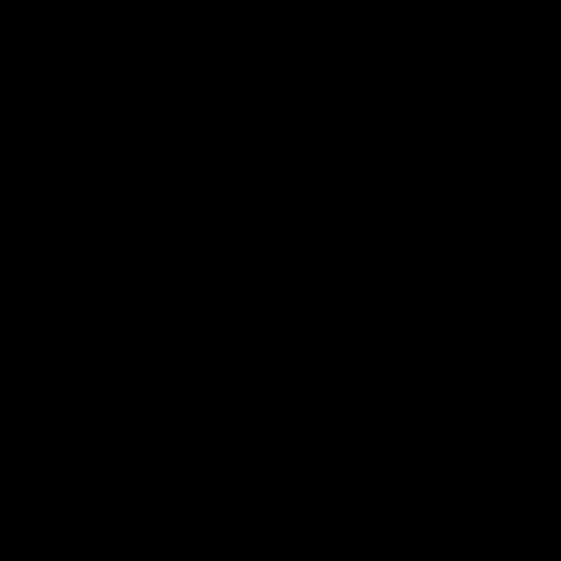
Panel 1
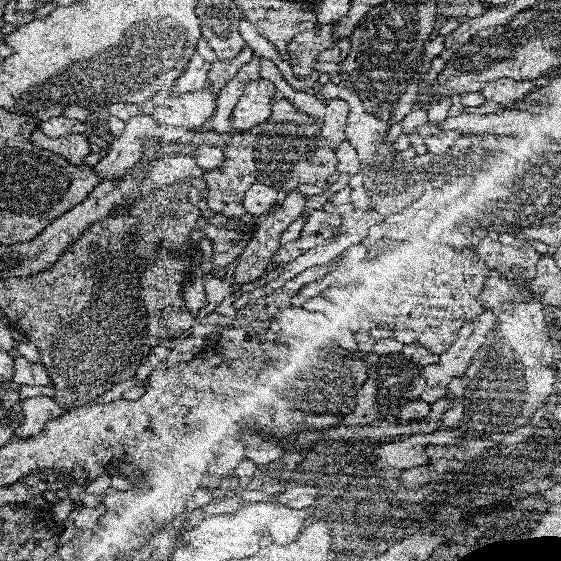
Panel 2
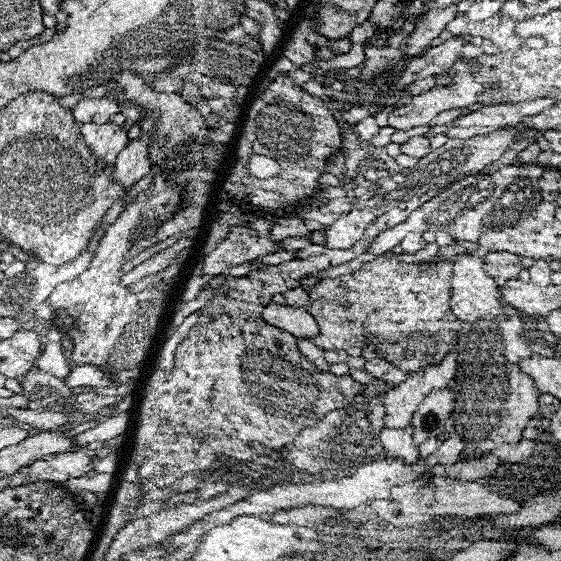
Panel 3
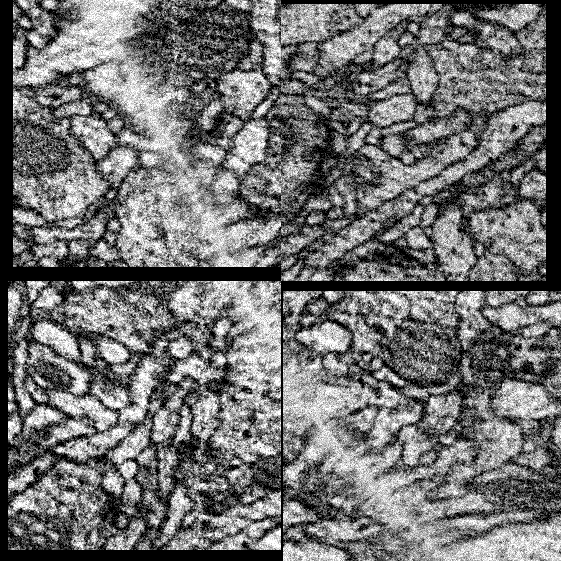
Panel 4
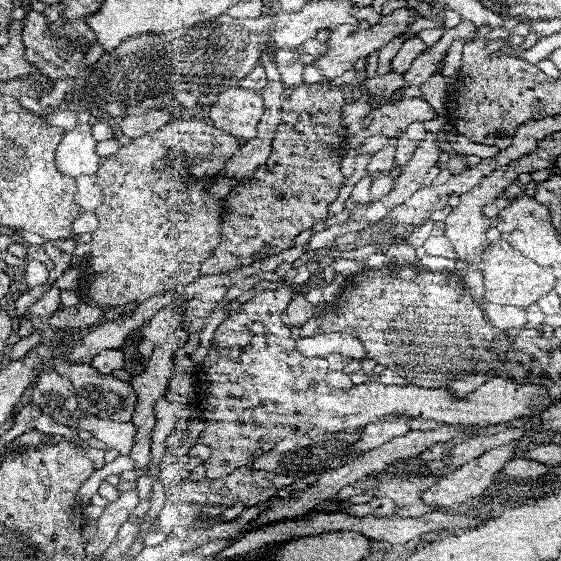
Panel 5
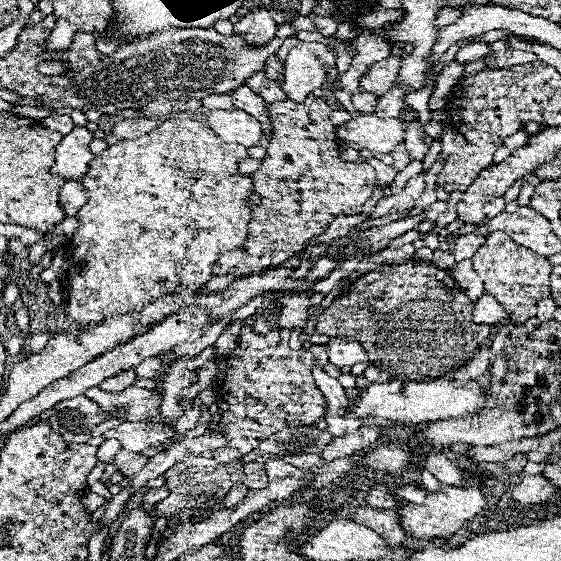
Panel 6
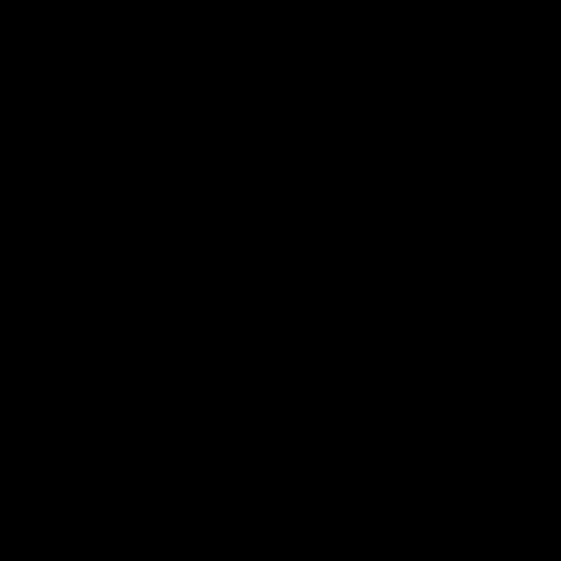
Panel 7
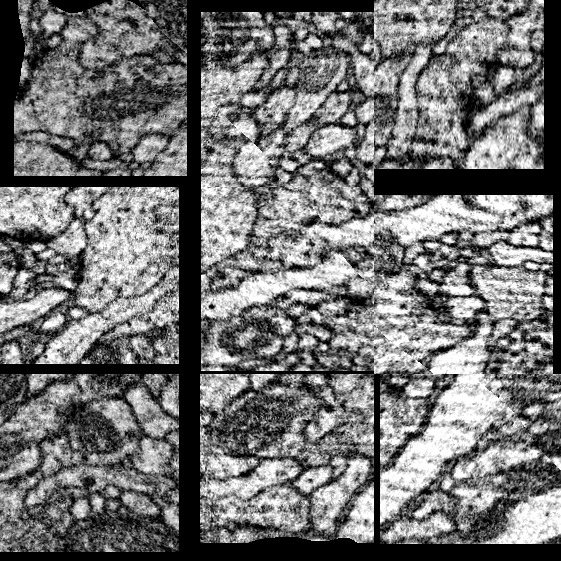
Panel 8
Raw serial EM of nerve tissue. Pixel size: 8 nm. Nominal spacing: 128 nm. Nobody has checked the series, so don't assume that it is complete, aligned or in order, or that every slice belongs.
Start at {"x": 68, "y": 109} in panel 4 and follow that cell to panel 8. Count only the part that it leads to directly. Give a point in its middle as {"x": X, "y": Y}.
{"x": 99, "y": 151}

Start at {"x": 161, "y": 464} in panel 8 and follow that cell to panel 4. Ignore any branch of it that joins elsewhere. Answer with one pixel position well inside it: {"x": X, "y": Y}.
{"x": 91, "y": 407}

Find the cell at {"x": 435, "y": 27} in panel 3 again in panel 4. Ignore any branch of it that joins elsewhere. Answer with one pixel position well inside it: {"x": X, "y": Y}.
{"x": 387, "y": 49}

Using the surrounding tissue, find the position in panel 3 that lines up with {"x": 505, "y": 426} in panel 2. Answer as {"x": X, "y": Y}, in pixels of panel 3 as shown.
{"x": 492, "y": 438}

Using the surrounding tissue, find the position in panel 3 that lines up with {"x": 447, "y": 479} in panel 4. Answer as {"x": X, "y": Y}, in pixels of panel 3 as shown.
{"x": 449, "y": 479}

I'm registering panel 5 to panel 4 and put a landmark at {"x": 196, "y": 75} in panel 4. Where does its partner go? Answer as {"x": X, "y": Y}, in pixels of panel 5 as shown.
{"x": 198, "y": 92}

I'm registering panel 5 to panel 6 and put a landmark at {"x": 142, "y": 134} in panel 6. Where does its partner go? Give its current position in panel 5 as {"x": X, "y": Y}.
{"x": 143, "y": 134}

